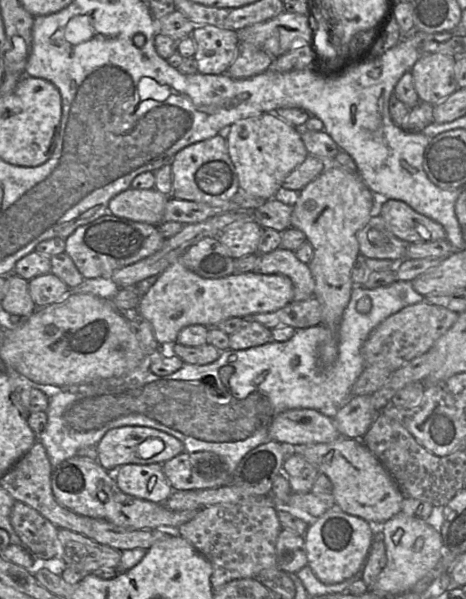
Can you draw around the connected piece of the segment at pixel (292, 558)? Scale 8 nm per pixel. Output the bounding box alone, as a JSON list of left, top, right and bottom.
[276,530,308,573]

